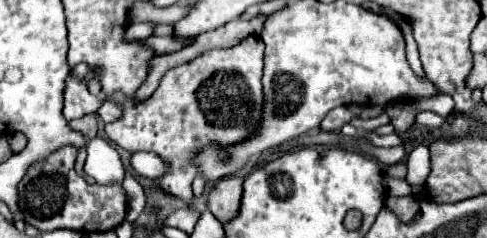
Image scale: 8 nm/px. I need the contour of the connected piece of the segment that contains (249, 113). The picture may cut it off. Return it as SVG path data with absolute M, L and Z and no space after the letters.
M247 36L235 46L211 48L185 64L169 68L147 100L123 108L119 120L105 124L105 134L125 150L155 152L167 166L167 172L155 182L172 196L191 200L197 154L207 144L241 144L261 124L263 48L259 36Z

